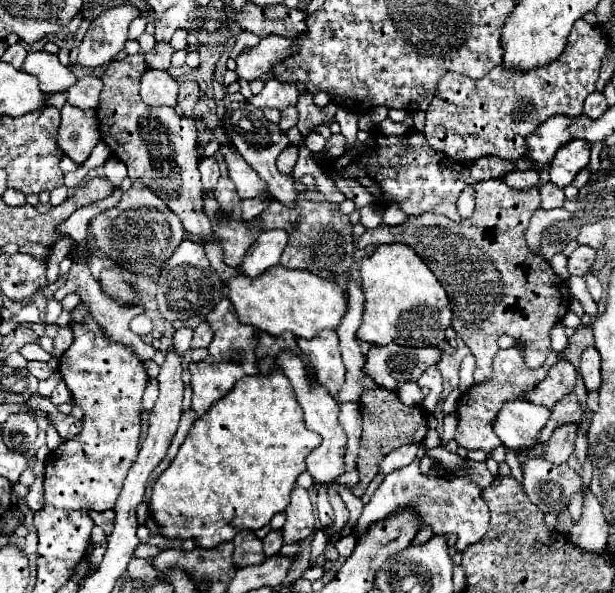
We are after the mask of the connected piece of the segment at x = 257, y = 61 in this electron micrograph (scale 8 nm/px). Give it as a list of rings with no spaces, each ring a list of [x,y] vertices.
[[[280,35],[262,37],[256,47],[248,47],[236,57],[236,75],[246,81],[258,79],[262,73],[270,71],[272,65],[286,59],[296,51],[294,41]]]

